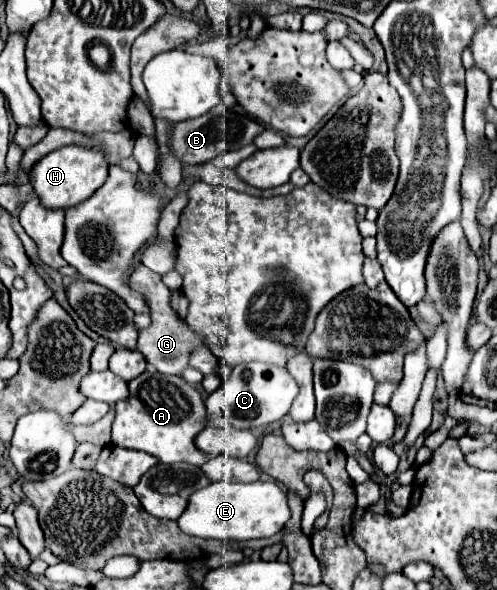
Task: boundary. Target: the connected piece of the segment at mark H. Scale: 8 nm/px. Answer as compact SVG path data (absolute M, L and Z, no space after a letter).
M64 146L60 150L50 152L42 160L36 162L32 168L32 186L38 194L40 202L46 208L70 208L76 202L82 202L84 198L90 198L108 178L108 162L102 152L96 148L86 146Z

